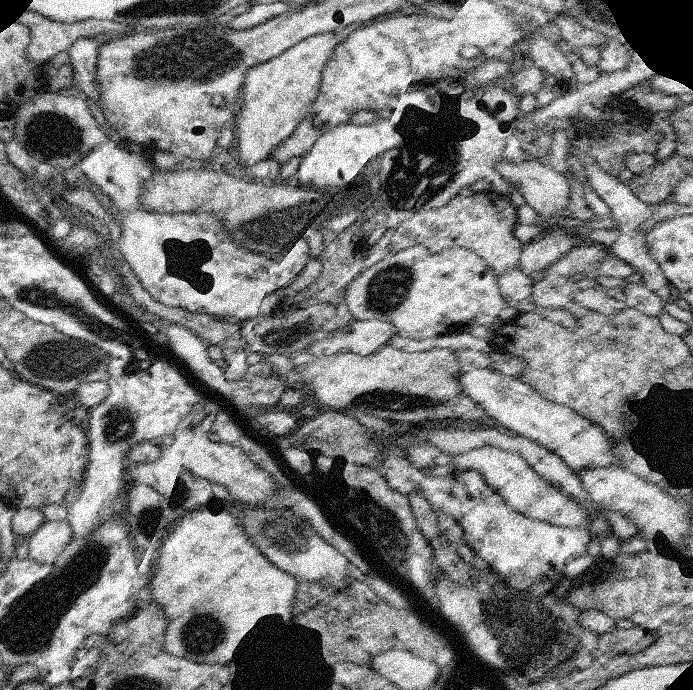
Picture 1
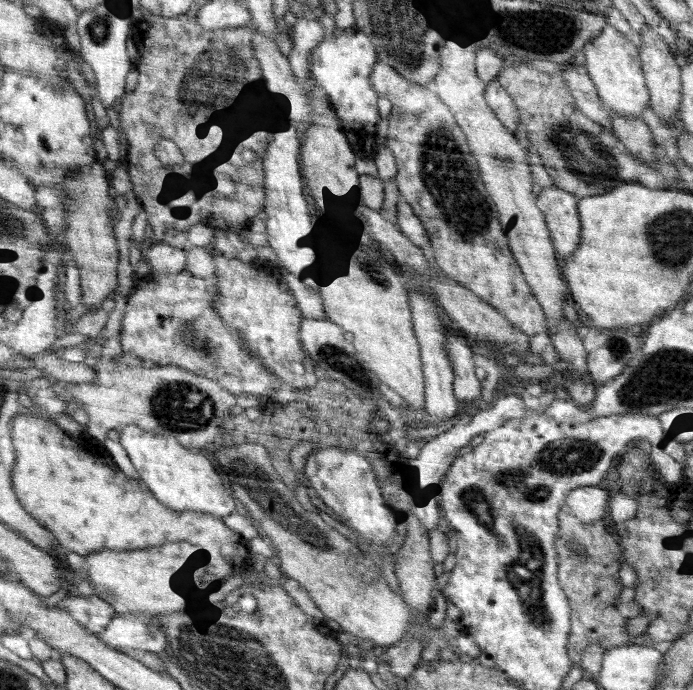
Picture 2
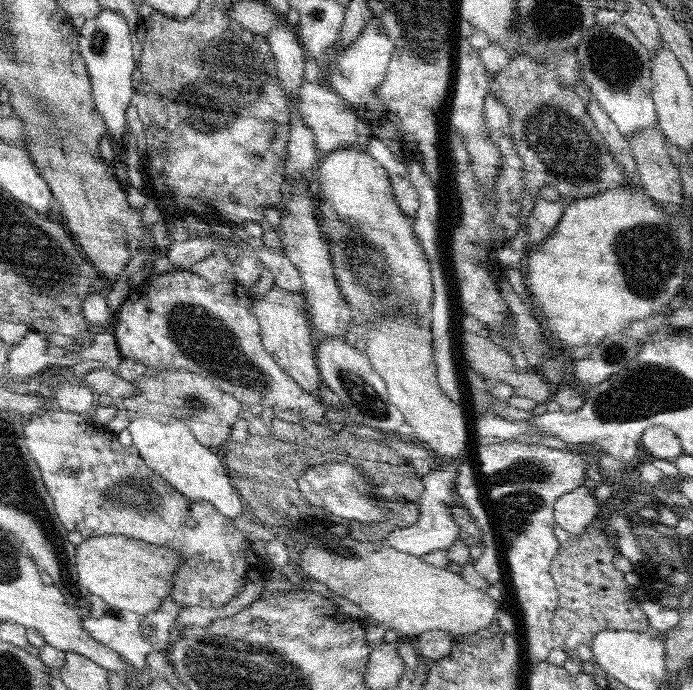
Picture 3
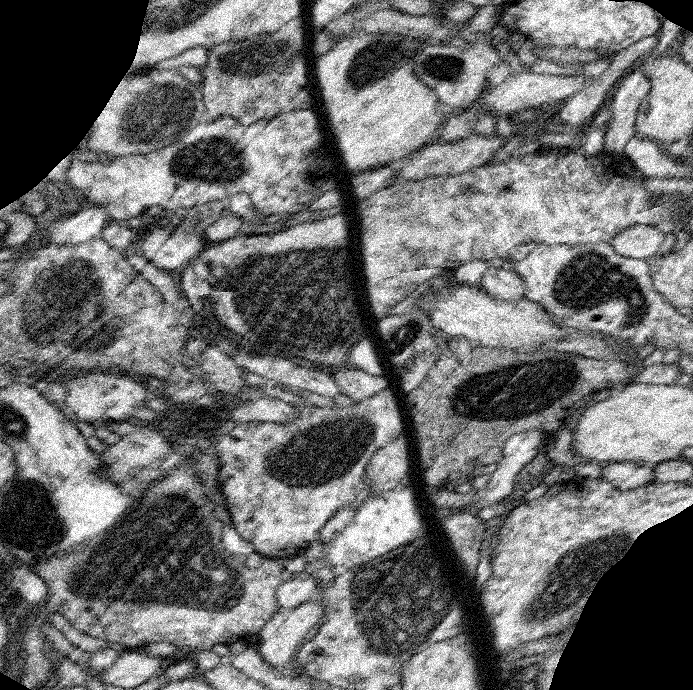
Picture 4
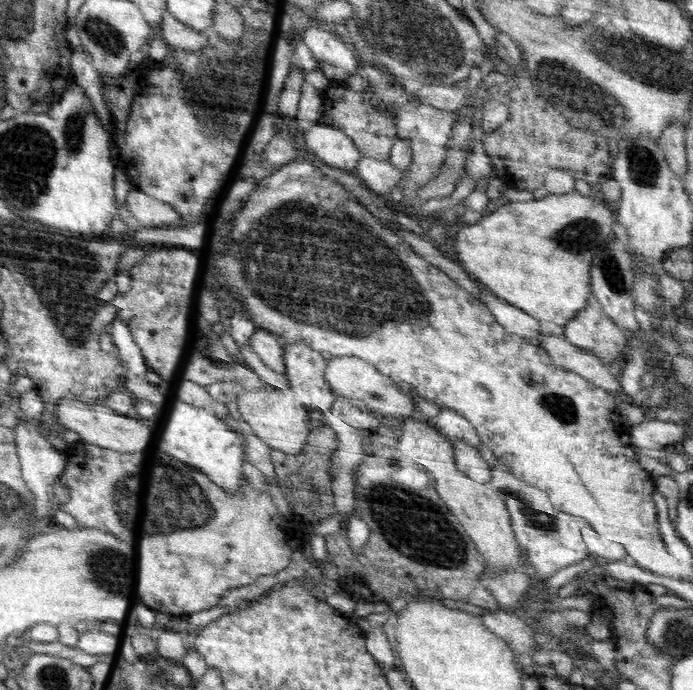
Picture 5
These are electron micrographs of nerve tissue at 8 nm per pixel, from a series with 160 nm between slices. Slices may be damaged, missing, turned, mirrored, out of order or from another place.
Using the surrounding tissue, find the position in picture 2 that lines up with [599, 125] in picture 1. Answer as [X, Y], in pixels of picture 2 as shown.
[10, 320]

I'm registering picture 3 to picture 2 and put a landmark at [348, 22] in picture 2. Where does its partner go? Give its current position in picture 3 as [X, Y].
[363, 27]

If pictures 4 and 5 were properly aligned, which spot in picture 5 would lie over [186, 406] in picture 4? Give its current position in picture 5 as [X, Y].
[191, 217]

